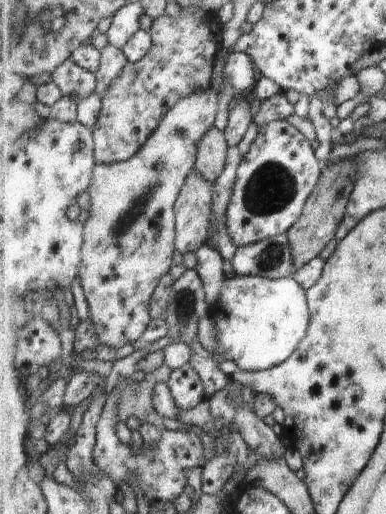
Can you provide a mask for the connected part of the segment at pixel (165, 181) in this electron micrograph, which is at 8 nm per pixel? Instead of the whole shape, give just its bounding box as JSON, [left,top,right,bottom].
[78,88,218,350]

